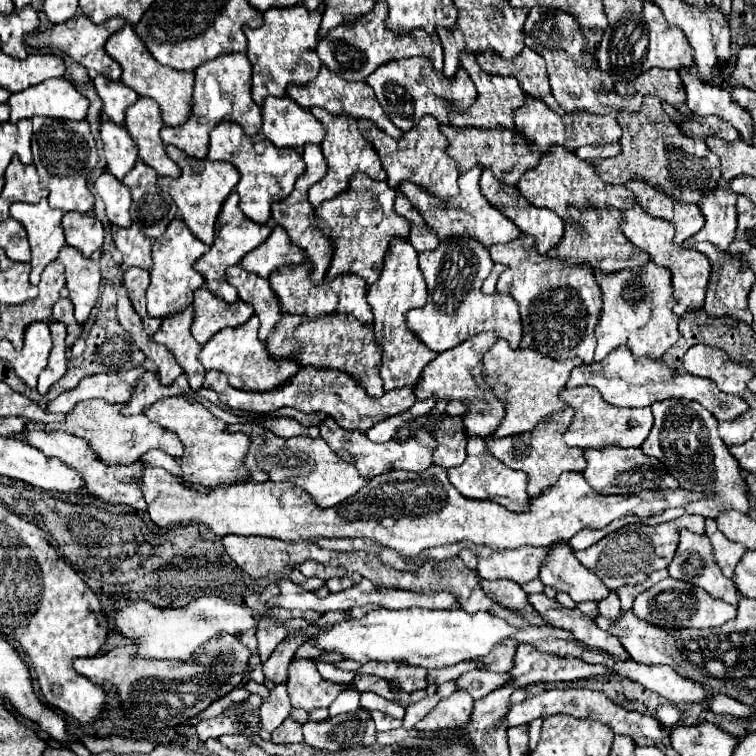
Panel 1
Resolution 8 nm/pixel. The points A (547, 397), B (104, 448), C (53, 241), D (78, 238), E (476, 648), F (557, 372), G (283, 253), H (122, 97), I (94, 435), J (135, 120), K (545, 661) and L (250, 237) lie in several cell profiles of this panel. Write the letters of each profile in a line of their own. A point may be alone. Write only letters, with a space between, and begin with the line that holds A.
A F
B I
C
D
E
G
H
J
K
L

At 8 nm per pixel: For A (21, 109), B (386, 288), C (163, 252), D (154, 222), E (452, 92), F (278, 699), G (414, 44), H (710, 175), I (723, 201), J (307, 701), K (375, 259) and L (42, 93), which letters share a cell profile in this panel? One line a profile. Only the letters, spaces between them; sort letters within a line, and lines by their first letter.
A L
B
C
D
E
F
G
H
I
J
K

